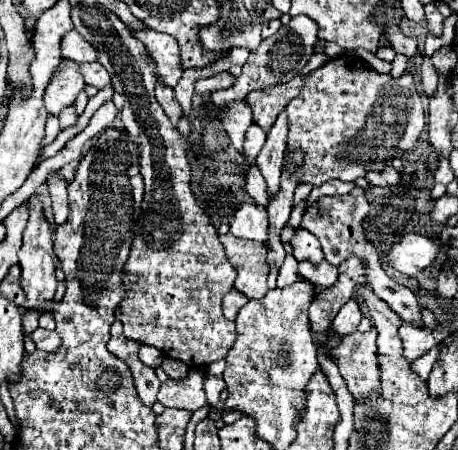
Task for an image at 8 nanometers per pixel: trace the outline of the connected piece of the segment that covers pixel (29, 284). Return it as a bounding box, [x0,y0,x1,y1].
[19,193,57,313]

